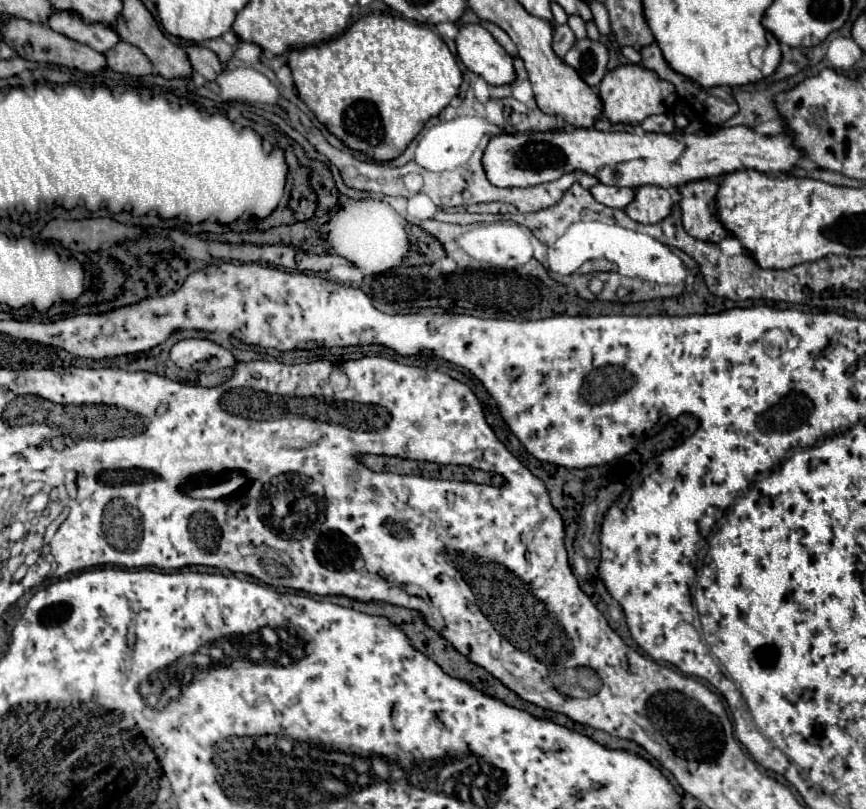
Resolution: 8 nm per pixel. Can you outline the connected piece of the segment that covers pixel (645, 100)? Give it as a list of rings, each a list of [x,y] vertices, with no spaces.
[[[619,65],[613,71],[609,71],[601,85],[599,85],[599,97],[603,101],[603,117],[611,123],[631,123],[639,125],[643,119],[655,113],[667,113],[671,103],[675,107],[677,103],[677,91],[673,83],[663,81],[655,75],[651,69],[643,69],[639,65]]]

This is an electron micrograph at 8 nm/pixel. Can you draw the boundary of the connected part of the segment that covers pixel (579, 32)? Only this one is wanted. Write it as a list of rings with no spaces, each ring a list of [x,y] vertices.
[[[569,15],[569,27],[573,29],[573,33],[575,33],[575,37],[577,37],[577,39],[587,37],[587,31],[585,31],[585,21],[583,21],[579,15]]]

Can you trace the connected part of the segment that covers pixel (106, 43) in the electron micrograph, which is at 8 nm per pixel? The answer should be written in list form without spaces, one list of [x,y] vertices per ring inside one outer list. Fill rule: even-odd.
[[[53,11],[45,25],[77,43],[89,45],[99,53],[105,53],[119,41],[111,27],[103,23],[85,23],[85,19],[75,11]]]

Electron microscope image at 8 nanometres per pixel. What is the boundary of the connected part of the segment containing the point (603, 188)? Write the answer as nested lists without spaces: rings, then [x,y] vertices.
[[[603,183],[593,185],[589,191],[599,203],[603,203],[607,207],[613,207],[613,209],[625,209],[633,199],[633,189],[609,187],[609,185],[603,185]]]

